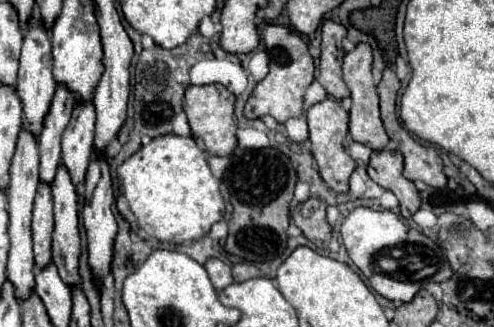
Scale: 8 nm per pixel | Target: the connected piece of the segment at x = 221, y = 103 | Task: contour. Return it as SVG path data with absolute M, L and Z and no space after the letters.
M207 84L207 86L189 86L185 90L185 114L193 136L203 140L205 150L215 156L231 156L237 146L237 126L233 120L233 104L235 96L221 84Z

